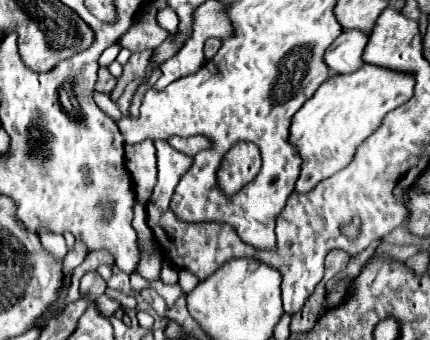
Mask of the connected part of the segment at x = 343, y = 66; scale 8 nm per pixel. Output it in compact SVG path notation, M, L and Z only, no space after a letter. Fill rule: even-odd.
M345 30L327 50L325 62L331 74L347 74L361 68L363 50L369 42L369 34L361 30Z

